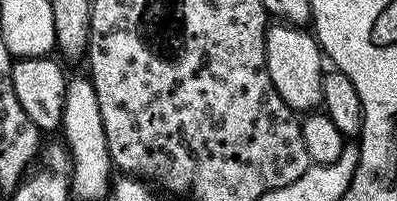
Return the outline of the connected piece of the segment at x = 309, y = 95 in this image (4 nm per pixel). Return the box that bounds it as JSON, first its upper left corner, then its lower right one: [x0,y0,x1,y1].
[267,22,325,114]

